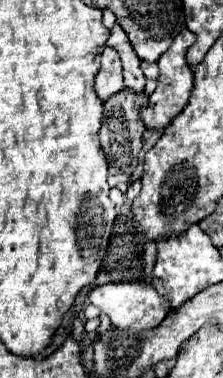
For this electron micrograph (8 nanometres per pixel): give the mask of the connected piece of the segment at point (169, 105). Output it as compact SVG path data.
M183 30L181 36L177 36L177 40L173 40L173 44L169 46L169 52L165 52L165 56L161 56L161 60L157 62L157 66L161 70L159 80L157 80L157 90L149 96L149 106L141 110L141 120L145 122L145 126L149 130L163 132L171 124L171 120L185 108L189 94L193 90L193 70L185 62L185 52L189 50L189 46L193 42L195 42L193 32Z

